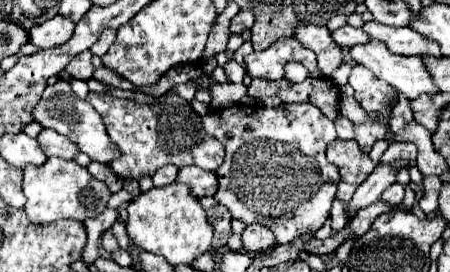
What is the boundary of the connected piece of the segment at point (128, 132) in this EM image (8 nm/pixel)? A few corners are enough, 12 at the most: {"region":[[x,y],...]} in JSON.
{"region":[[91,91],[121,179],[225,153],[179,95],[143,105]]}

